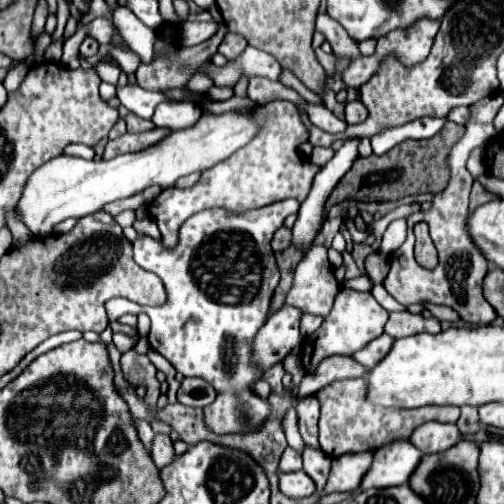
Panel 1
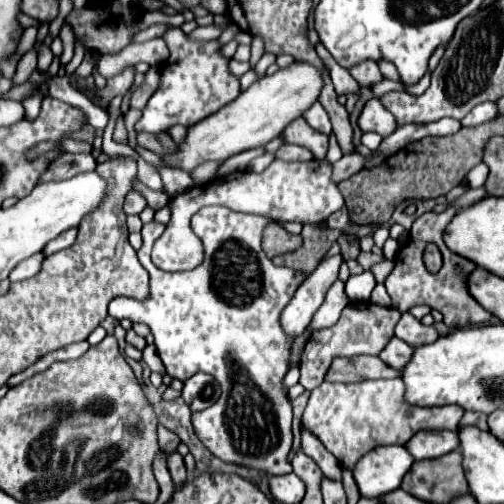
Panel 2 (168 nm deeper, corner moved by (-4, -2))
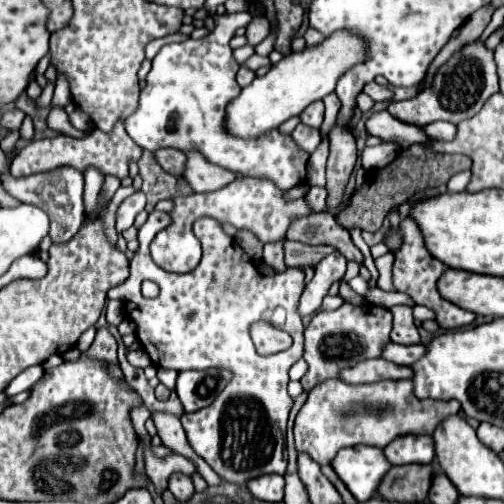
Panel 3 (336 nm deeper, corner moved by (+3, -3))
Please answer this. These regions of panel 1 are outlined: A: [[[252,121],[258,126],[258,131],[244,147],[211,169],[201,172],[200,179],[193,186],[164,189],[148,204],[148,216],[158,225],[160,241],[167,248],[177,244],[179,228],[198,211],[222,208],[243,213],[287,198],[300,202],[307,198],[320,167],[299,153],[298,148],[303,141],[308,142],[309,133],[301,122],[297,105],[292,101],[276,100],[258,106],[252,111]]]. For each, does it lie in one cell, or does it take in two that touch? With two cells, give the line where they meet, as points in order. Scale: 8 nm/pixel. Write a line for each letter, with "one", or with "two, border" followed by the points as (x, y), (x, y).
A: one

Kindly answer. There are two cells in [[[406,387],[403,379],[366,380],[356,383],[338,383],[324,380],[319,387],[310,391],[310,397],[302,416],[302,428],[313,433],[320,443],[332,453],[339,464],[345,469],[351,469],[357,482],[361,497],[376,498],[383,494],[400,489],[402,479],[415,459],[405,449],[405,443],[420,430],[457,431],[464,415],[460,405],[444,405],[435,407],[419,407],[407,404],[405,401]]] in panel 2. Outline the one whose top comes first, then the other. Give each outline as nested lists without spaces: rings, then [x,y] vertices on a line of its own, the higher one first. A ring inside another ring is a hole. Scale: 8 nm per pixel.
[[[403,379],[366,380],[356,383],[338,383],[324,380],[310,391],[302,416],[302,428],[313,433],[320,443],[332,453],[339,464],[351,469],[363,455],[374,447],[402,445],[420,430],[457,431],[464,415],[460,405],[419,407],[405,401],[406,387]]]
[[[402,445],[374,447],[365,453],[352,465],[361,497],[376,498],[400,489],[402,479],[414,461]]]

